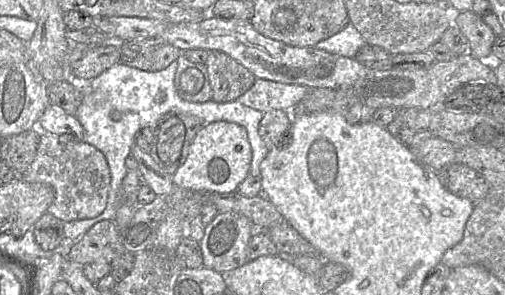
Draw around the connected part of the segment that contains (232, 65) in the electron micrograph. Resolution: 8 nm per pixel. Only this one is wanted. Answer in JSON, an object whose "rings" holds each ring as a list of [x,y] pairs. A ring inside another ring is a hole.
{"rings":[[[207,51],[205,65],[213,101],[218,103],[234,101],[254,84],[256,77],[241,63],[224,52]]]}

